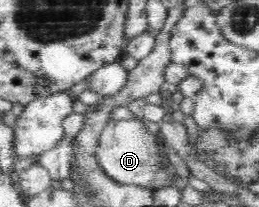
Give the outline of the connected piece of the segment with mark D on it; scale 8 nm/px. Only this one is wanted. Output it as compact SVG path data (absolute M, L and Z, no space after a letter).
M140 119L110 121L98 141L96 158L104 172L121 185L136 185L153 191L162 188L176 176L171 166L169 171L158 172L159 147L156 137L143 126Z

